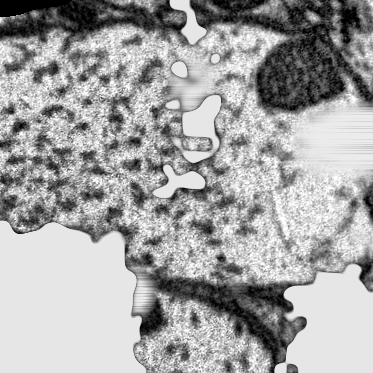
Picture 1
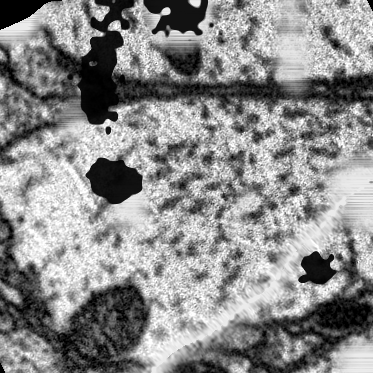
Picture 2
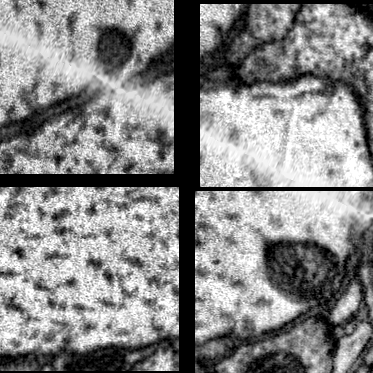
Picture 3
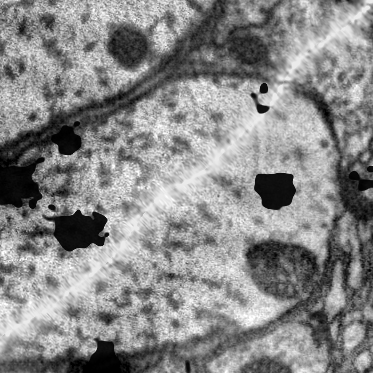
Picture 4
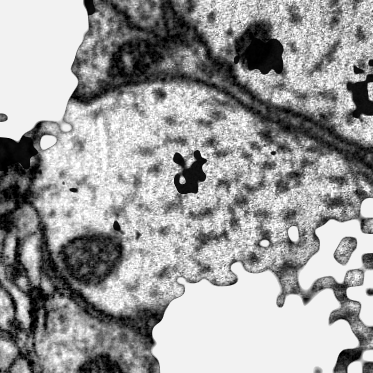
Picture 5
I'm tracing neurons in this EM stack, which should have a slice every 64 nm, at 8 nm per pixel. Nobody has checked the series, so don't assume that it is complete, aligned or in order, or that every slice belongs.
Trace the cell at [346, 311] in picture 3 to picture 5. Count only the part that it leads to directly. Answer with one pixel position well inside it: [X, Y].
[31, 250]

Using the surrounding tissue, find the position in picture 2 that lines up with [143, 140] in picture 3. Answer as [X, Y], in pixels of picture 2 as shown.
[189, 154]

